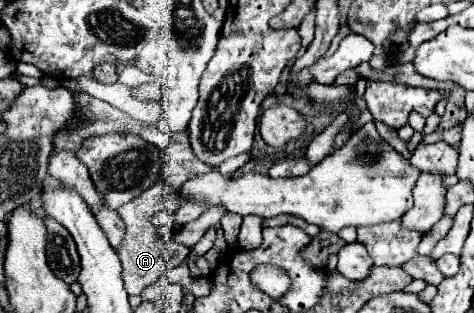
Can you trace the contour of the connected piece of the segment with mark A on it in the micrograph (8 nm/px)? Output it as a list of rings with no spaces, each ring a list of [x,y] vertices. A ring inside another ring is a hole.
[[[152,187],[146,193],[140,193],[136,199],[124,203],[118,209],[118,215],[122,217],[124,225],[126,225],[126,235],[118,247],[118,257],[122,261],[122,279],[124,279],[124,289],[128,291],[128,295],[140,295],[146,287],[154,285],[168,267],[172,265],[180,265],[190,249],[180,245],[180,243],[164,243],[164,235],[156,233],[158,229],[150,225],[150,217],[154,213],[158,213],[162,209],[164,203],[170,203],[170,197],[166,195],[164,187]]]

